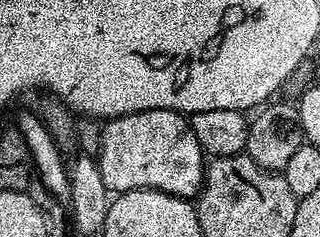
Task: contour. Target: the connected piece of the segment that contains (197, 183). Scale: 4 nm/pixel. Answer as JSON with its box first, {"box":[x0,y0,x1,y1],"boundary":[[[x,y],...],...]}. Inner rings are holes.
{"box":[97,110,205,200],"boundary":[[[146,110],[145,112],[126,114],[120,118],[110,119],[110,121],[102,127],[100,150],[97,155],[97,165],[101,172],[101,180],[105,180],[108,191],[111,192],[122,192],[135,189],[155,189],[160,190],[163,193],[173,194],[175,197],[191,200],[199,194],[204,185],[205,155],[203,149],[201,148],[201,144],[197,144],[197,136],[193,136],[193,128],[191,127],[190,121],[177,110]]]}

